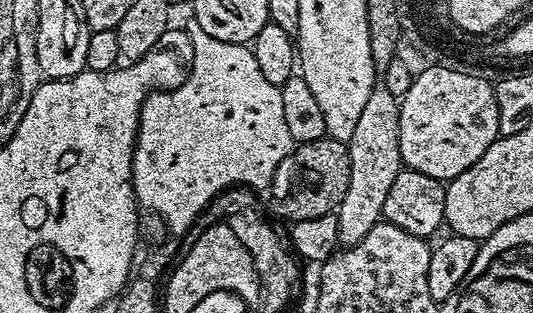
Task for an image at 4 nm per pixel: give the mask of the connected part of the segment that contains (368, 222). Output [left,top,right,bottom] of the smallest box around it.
[335,86,403,247]

